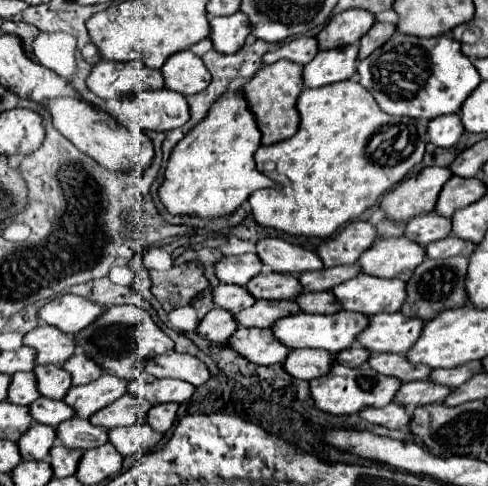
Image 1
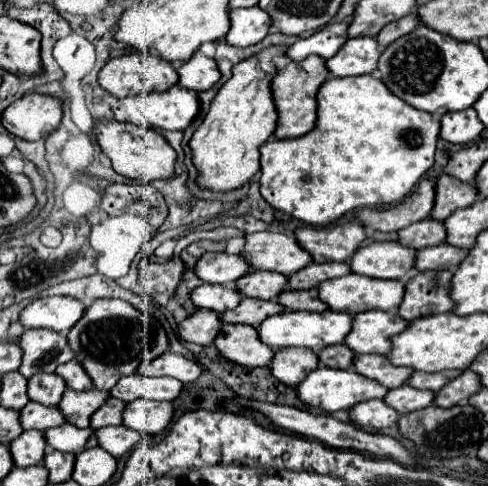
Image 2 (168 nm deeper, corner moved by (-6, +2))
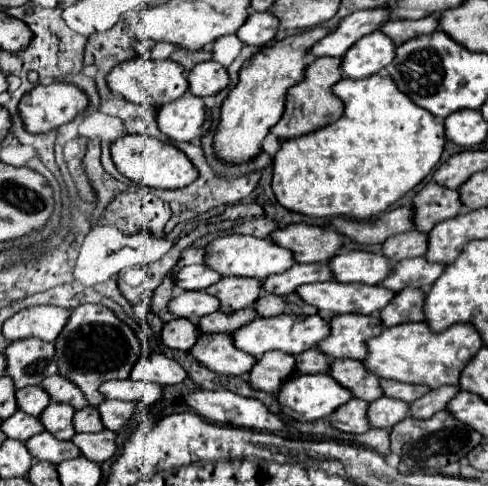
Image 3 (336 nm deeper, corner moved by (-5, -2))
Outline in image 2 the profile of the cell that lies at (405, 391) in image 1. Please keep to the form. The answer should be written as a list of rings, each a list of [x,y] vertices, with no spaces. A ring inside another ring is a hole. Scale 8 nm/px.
[[[400,386],[394,390],[388,390],[388,394],[384,396],[384,402],[394,408],[398,414],[404,412],[414,412],[414,410],[422,410],[426,406],[430,406],[434,402],[434,392],[430,390],[416,390],[412,386]]]

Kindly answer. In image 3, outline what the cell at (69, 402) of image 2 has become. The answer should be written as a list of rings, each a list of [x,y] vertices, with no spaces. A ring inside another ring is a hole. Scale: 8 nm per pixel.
[[[51,402],[43,410],[43,414],[39,416],[39,420],[43,422],[45,430],[49,430],[51,434],[55,434],[59,440],[71,440],[75,436],[73,416],[75,416],[75,408],[71,404]]]

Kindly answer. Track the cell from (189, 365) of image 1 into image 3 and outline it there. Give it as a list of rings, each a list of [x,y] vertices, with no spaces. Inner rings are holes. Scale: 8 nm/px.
[[[147,354],[131,370],[131,380],[157,382],[162,386],[175,385],[187,378],[187,372],[181,364],[167,358],[165,354]]]

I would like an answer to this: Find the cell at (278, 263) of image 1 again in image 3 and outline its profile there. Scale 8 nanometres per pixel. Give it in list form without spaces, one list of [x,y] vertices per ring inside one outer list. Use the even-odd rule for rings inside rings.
[[[225,234],[209,242],[205,264],[209,264],[215,272],[223,276],[249,276],[249,278],[265,280],[267,276],[289,270],[295,264],[295,258],[293,258],[293,252],[289,252],[287,248],[281,248],[269,238],[263,240],[255,236],[243,236],[243,234]]]

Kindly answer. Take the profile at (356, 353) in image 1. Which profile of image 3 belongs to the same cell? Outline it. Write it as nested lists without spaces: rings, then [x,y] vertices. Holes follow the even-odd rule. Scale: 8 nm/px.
[[[311,348],[307,352],[301,352],[297,358],[297,368],[303,374],[319,374],[319,372],[329,372],[329,364],[331,360],[319,350],[319,348]]]

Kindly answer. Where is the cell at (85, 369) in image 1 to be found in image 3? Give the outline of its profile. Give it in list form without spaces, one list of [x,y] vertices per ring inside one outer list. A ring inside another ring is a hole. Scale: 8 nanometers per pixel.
[[[61,374],[49,376],[47,380],[43,380],[41,386],[49,392],[51,400],[55,400],[55,402],[67,402],[67,404],[73,404],[77,410],[81,410],[81,408],[85,408],[85,406],[89,404],[87,398],[83,396],[83,392],[81,392],[75,384],[71,384],[71,380],[63,378]]]

